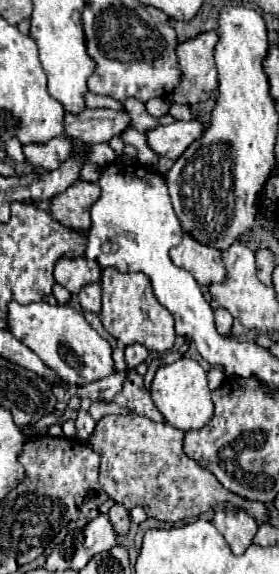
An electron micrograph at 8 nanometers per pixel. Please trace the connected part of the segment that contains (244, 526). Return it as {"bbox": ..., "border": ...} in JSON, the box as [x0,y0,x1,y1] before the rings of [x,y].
{"bbox":[213,508,257,554],"border":[[[221,508],[213,516],[213,526],[227,540],[233,554],[243,554],[257,532],[257,522],[245,510]]]}

